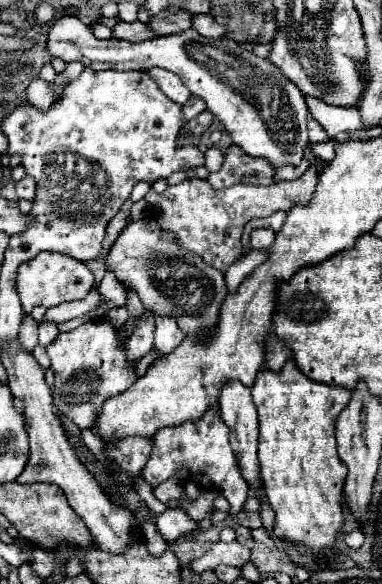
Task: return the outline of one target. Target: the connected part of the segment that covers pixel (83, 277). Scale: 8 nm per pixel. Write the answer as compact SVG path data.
M51 251L39 253L35 259L23 263L23 267L19 267L17 271L17 291L19 291L23 311L27 315L29 315L29 307L35 307L35 305L55 307L65 301L83 299L91 291L91 287L95 287L95 277L83 261L71 259L67 255L51 253Z

